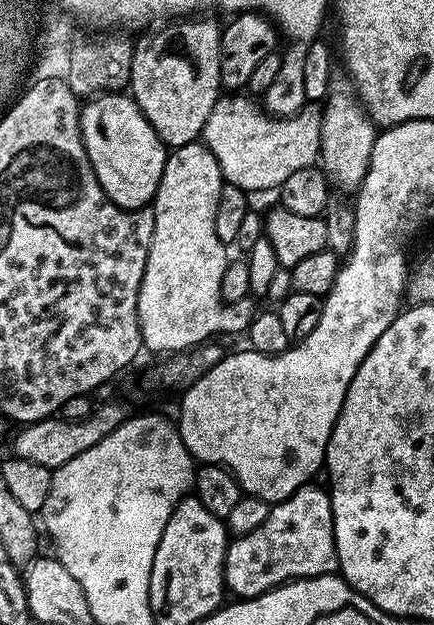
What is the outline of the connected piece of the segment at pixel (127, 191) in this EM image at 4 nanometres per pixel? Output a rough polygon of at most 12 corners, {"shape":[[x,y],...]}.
{"shape":[[126,92],[81,107],[82,143],[125,210],[153,203],[167,147]]}

